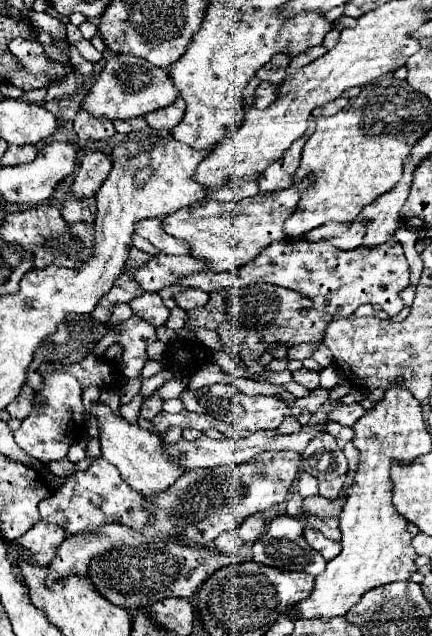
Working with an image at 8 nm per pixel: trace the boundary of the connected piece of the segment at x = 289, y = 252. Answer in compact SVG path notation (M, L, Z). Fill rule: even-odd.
M283 238L281 242L273 242L269 248L265 248L253 262L237 270L199 272L179 284L189 288L201 288L211 294L231 286L243 288L255 282L269 282L295 290L307 296L315 304L315 310L329 312L335 318L351 316L361 304L381 306L383 312L395 316L403 308L403 300L399 298L399 294L409 286L409 266L403 256L403 248L395 238L375 248L359 246L347 252L337 250L329 244L303 244L303 240L297 238Z

